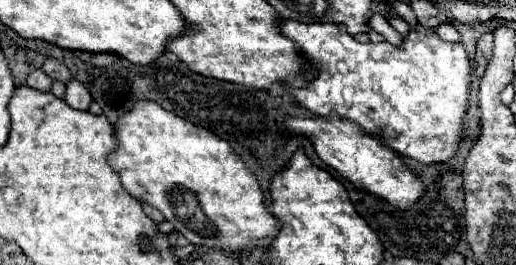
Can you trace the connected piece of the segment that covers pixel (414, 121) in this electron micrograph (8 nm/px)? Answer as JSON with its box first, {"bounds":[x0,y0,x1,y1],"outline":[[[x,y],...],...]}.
{"bounds":[280,20,472,164],"outline":[[[284,20],[280,26],[282,34],[294,40],[306,52],[308,60],[312,60],[310,64],[318,68],[316,80],[312,80],[306,88],[286,90],[288,94],[296,96],[298,102],[312,114],[328,116],[330,112],[336,112],[360,124],[362,128],[366,128],[366,132],[382,132],[382,138],[386,144],[390,144],[390,148],[422,164],[440,164],[456,156],[458,146],[466,134],[464,116],[470,106],[468,92],[472,72],[470,58],[462,44],[444,42],[434,30],[424,26],[410,30],[410,38],[404,40],[402,48],[396,48],[390,42],[360,44],[346,32],[346,27],[342,24],[302,24]]]}

